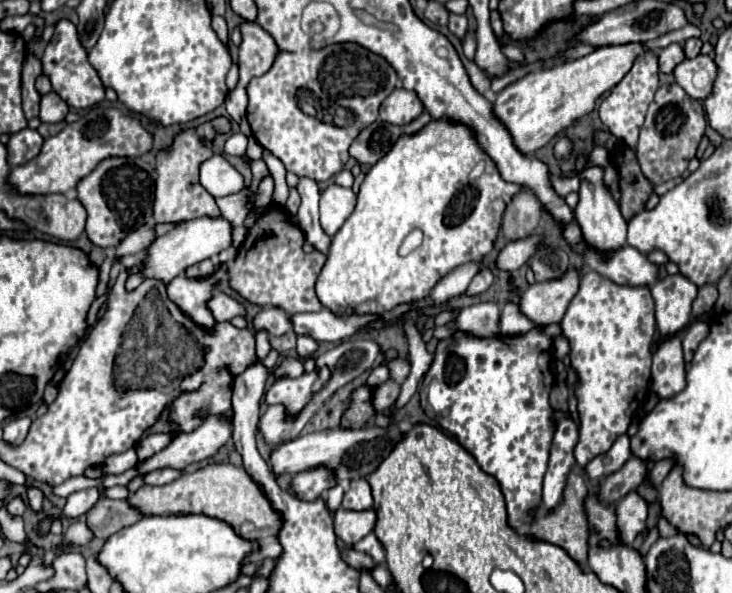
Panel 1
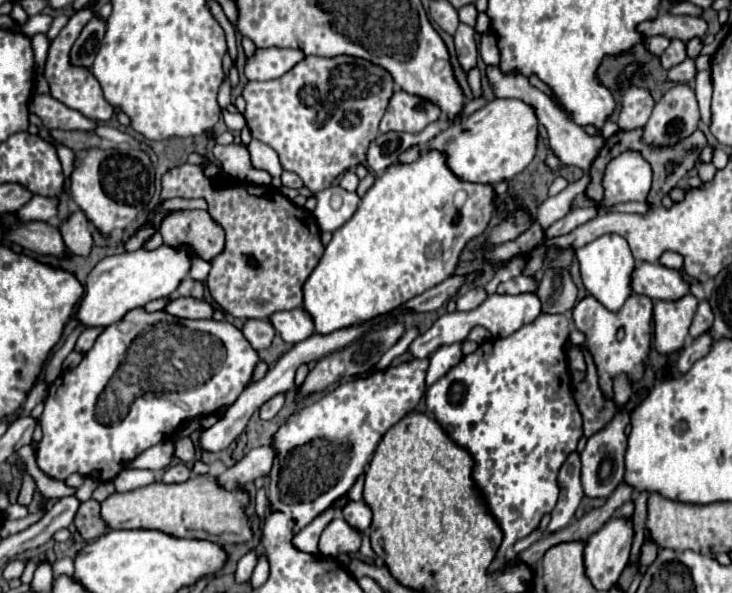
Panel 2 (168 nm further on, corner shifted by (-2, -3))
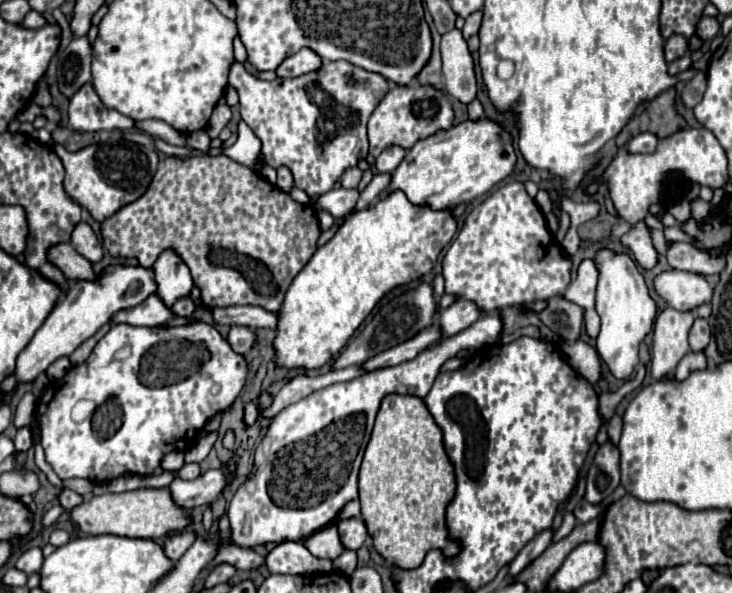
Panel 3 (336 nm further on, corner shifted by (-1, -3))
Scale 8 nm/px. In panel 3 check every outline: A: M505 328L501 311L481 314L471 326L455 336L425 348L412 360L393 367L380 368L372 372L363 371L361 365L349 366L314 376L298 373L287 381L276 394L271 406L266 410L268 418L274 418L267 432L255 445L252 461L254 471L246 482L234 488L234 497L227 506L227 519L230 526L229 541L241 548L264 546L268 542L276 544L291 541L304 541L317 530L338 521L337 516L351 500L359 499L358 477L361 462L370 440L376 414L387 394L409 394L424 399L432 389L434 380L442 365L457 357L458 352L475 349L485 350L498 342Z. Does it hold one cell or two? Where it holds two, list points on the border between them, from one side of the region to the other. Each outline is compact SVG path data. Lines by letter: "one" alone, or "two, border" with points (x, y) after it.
A: two, border (365, 373), (312, 391), (308, 395), (286, 405), (272, 417)

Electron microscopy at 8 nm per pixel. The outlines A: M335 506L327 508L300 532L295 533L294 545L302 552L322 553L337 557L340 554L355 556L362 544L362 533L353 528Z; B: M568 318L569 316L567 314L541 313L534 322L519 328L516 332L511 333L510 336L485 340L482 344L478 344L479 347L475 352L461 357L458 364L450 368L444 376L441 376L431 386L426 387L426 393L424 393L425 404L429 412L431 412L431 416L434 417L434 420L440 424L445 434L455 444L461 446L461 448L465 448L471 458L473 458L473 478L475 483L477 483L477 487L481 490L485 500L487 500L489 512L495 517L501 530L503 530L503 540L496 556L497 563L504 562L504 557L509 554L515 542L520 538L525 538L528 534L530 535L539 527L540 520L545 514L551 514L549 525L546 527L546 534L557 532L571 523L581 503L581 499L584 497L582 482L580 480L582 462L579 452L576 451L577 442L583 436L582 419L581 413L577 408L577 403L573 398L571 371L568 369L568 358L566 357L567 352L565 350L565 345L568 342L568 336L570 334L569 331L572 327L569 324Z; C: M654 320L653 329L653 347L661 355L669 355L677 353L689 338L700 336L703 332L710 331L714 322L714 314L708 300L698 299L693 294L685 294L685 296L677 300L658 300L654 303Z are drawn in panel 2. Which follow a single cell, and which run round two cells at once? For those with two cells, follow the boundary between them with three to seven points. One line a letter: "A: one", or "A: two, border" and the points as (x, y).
A: two, border (337, 513), (322, 529), (317, 542), (319, 552)
B: two, border (575, 451), (573, 450), (558, 468), (555, 477), (558, 495), (550, 513)
C: two, border (698, 301), (687, 333), (689, 337)

